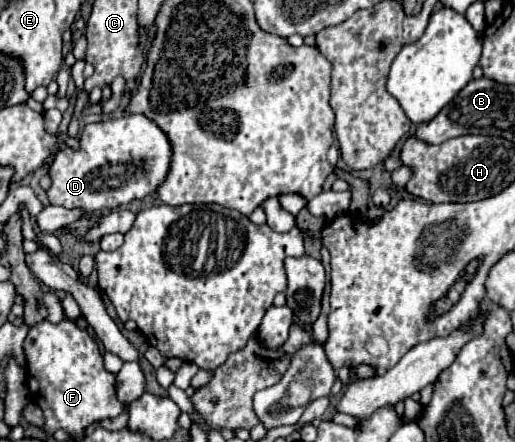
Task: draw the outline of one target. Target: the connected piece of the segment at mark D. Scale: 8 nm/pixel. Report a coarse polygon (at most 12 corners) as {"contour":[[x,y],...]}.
{"contour":[[142,113],[86,125],[48,199],[86,213],[156,193],[172,143]]}

